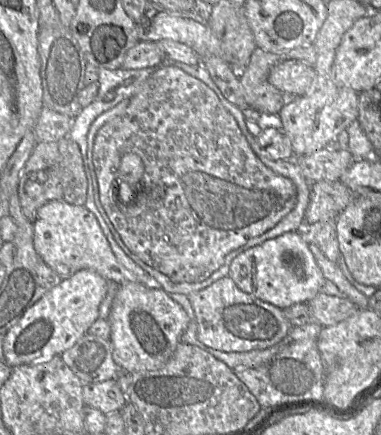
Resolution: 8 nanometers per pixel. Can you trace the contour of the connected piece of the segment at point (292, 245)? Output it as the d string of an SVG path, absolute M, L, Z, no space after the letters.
M287 232L243 251L232 260L229 277L245 293L280 309L308 303L321 292L326 281L307 242L298 232Z

